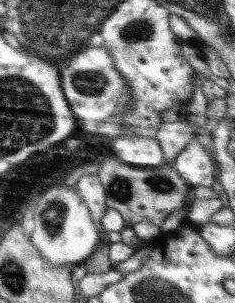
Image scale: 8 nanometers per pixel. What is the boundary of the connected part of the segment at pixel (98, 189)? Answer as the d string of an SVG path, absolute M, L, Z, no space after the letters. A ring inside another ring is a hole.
M92 173L79 177L75 188L91 211L91 216L100 232L99 243L107 241L106 231L100 225L100 220L108 206L106 205L104 186L100 183L97 174Z

